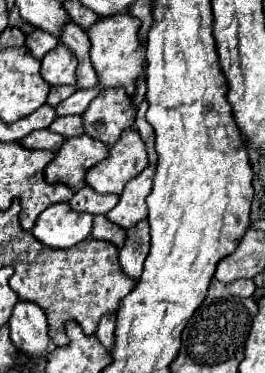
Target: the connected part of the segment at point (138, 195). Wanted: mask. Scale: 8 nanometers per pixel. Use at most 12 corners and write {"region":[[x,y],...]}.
{"region":[[147,167],[125,185],[113,223],[131,229],[147,217],[145,199],[155,167]]}

